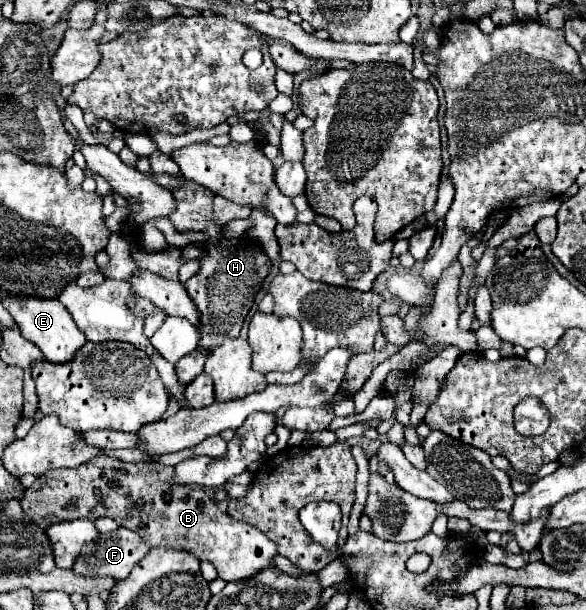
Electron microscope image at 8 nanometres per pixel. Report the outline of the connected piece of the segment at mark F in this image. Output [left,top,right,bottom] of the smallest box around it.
[72,526,148,580]

